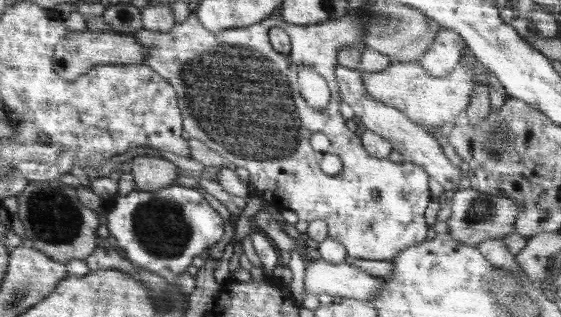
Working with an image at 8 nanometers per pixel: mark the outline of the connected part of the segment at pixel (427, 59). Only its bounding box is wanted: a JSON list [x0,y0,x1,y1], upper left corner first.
[418,27,466,77]

